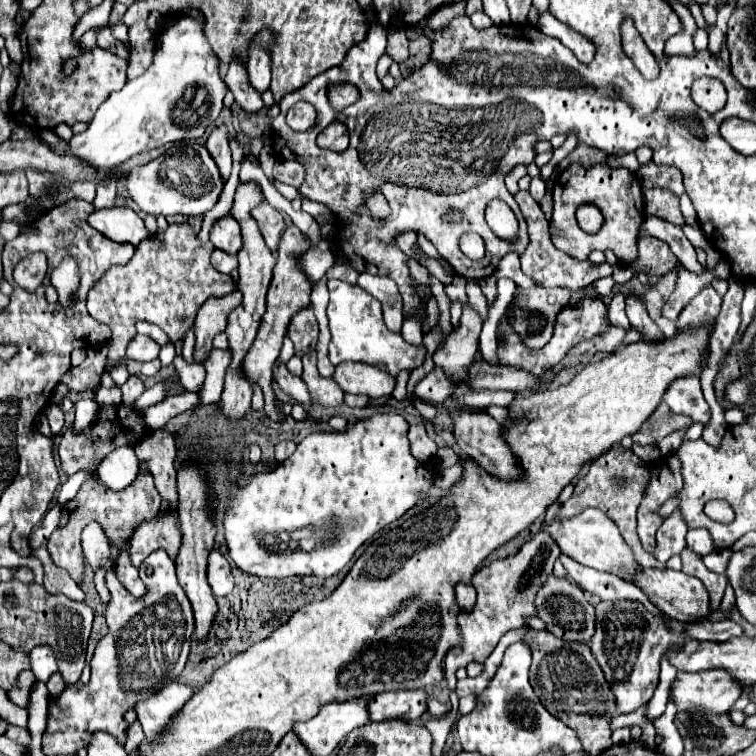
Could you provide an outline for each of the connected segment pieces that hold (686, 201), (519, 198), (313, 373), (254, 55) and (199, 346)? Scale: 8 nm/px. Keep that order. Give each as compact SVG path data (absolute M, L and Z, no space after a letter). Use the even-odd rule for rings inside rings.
M686 193L682 194L679 198L680 210L685 218L685 222L689 225L696 225L698 219L696 211Z
M519 190L515 196L515 202L519 204L521 212L523 212L523 218L527 220L527 228L529 228L529 244L525 248L525 252L521 254L521 270L523 274L531 276L539 286L543 288L551 288L551 286L563 286L563 288L569 288L571 292L573 290L581 290L581 288L587 288L589 284L593 284L595 280L599 278L605 278L605 276L611 276L611 266L605 262L605 264L593 264L589 260L575 260L563 252L559 252L553 242L551 242L551 234L549 234L549 222L545 220L545 214L541 212L539 204L533 200L533 196L529 192L523 192Z
M309 352L301 358L303 362L303 374L301 380L307 384L307 390L311 394L313 404L319 406L339 406L343 404L343 390L333 382L333 378L319 376L315 368L315 352Z
M263 30L257 34L249 50L249 64L247 64L249 82L261 94L269 88L269 80L271 80L271 56L267 54L269 44L271 44L271 32Z
M231 292L223 298L209 298L195 320L195 350L193 350L193 362L203 364L207 360L207 354L213 350L213 338L215 334L223 332L227 326L227 314L235 310L241 302L239 292Z

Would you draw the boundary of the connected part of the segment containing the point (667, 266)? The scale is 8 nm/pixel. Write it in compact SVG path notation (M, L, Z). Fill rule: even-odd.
M642 236L637 244L637 258L629 266L633 274L643 272L647 276L663 276L677 264L679 260L669 252L665 242L650 236Z

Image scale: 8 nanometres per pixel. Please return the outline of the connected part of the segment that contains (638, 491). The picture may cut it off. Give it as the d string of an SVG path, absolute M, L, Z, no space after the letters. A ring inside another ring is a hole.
M615 444L611 446L609 452L605 452L603 456L599 456L597 460L591 462L589 466L589 472L587 476L583 476L577 484L575 484L575 492L573 496L561 504L561 510L557 514L557 518L571 518L579 512L583 512L585 508L597 508L601 512L605 512L619 528L623 540L631 546L633 554L635 554L635 560L643 566L643 568L665 568L665 564L657 562L653 558L653 554L647 554L643 548L641 548L641 542L639 542L639 536L635 532L635 514L637 514L637 508L643 500L643 494L645 494L645 486L647 486L647 476L645 476L645 462L639 460L629 448L623 448L621 444ZM617 476L625 476L627 478L627 484L625 486L617 486L613 478Z

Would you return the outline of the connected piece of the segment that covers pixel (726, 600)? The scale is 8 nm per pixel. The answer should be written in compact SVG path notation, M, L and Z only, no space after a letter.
M728 584L720 606L720 610L725 614L725 619L729 619L729 612L734 604L735 594L733 592L733 588L731 588L731 585Z

